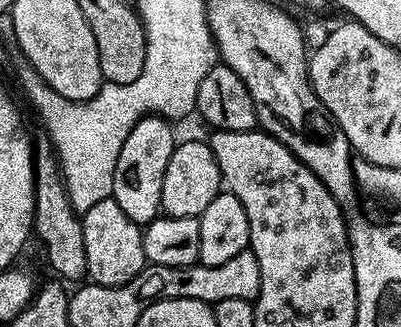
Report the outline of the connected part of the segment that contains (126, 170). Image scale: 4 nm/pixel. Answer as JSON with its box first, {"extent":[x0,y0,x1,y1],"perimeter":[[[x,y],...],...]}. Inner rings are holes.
{"extent":[112,114,177,225],"perimeter":[[[151,114],[137,121],[118,153],[114,169],[112,197],[119,207],[140,225],[146,225],[160,214],[162,205],[161,186],[164,183],[165,168],[168,167],[172,151],[177,144],[172,125],[166,118]]]}

